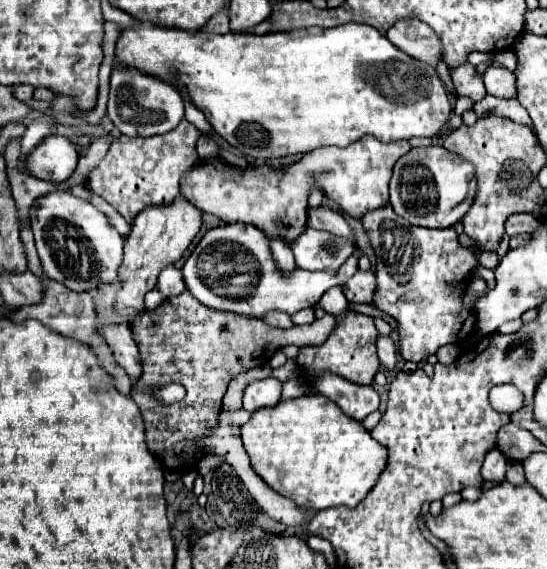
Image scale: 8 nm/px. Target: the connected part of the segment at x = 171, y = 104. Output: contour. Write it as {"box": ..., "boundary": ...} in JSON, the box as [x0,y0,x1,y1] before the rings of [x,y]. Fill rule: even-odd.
{"box":[108,66,184,136],"boundary":[[[114,66],[110,80],[108,116],[112,124],[126,136],[156,136],[174,130],[184,118],[184,100],[180,92],[158,78],[140,74],[138,70]]]}

